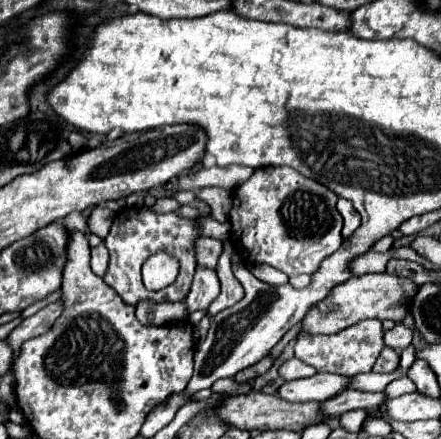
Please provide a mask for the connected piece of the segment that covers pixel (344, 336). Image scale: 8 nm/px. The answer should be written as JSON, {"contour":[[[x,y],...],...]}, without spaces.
{"contour":[[[367,319],[353,327],[347,327],[345,331],[339,331],[337,335],[311,335],[311,333],[297,335],[295,357],[315,367],[319,373],[337,373],[353,377],[359,373],[369,373],[383,347],[385,343],[383,343],[381,321]]]}

